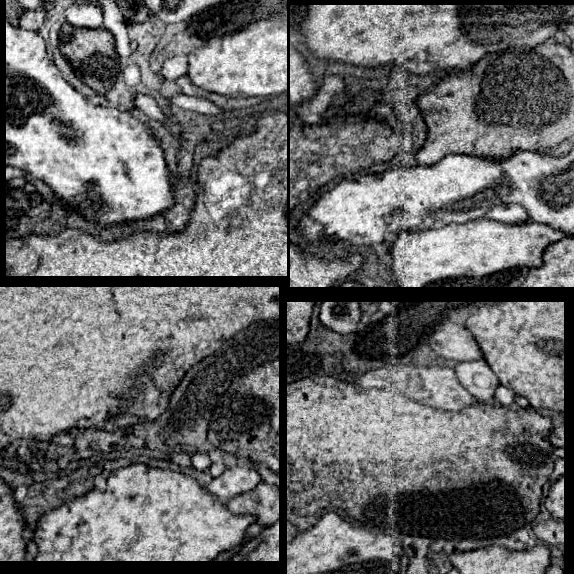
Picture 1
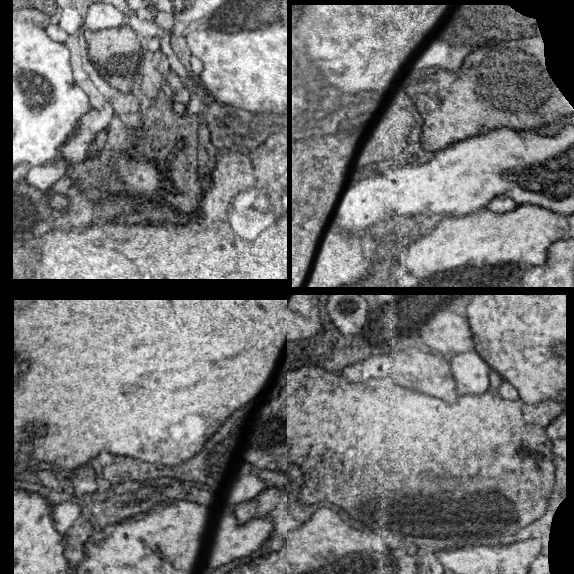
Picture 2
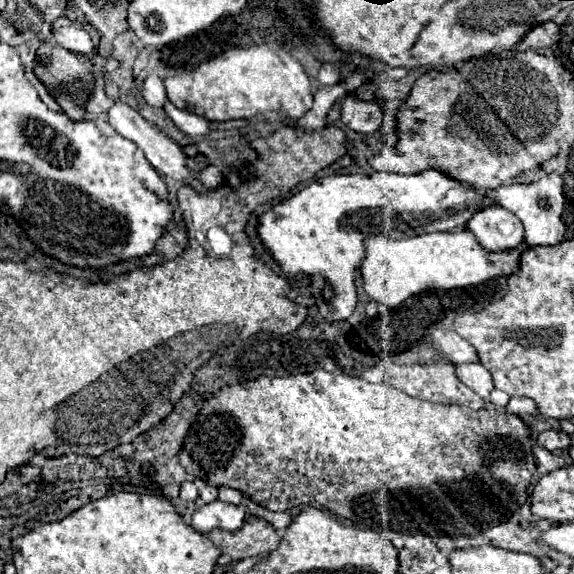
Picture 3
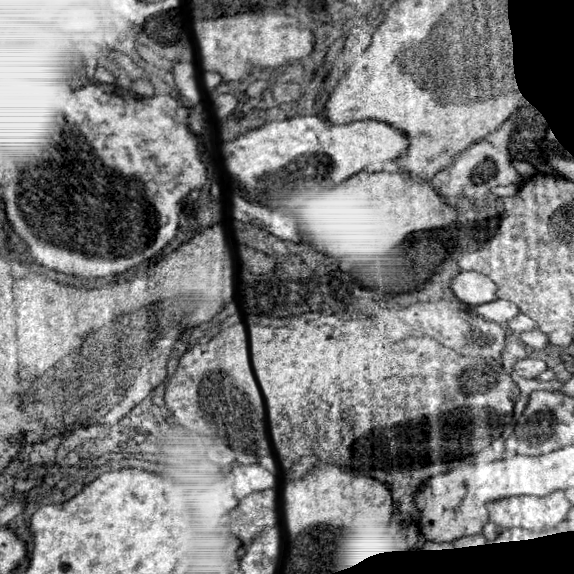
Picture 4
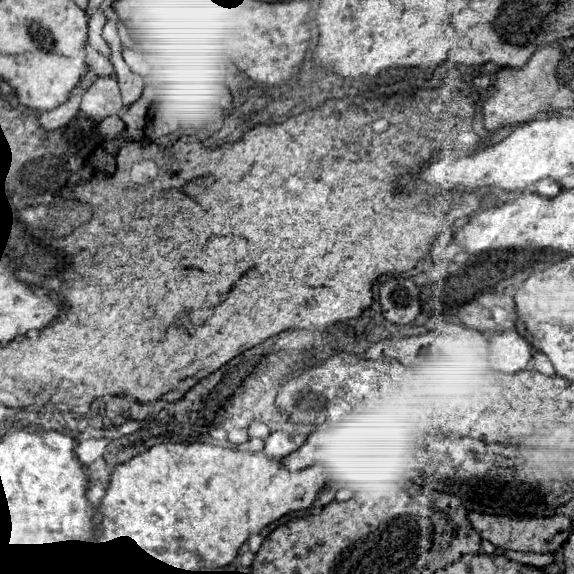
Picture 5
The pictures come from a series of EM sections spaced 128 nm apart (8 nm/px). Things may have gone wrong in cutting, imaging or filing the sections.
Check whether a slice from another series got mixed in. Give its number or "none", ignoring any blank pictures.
none

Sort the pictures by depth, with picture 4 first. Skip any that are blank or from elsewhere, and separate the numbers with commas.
4, 3, 1, 2, 5

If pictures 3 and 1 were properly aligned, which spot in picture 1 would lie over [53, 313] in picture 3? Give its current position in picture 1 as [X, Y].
[61, 292]

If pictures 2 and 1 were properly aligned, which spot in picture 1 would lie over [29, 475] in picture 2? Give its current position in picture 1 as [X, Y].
[3, 447]

